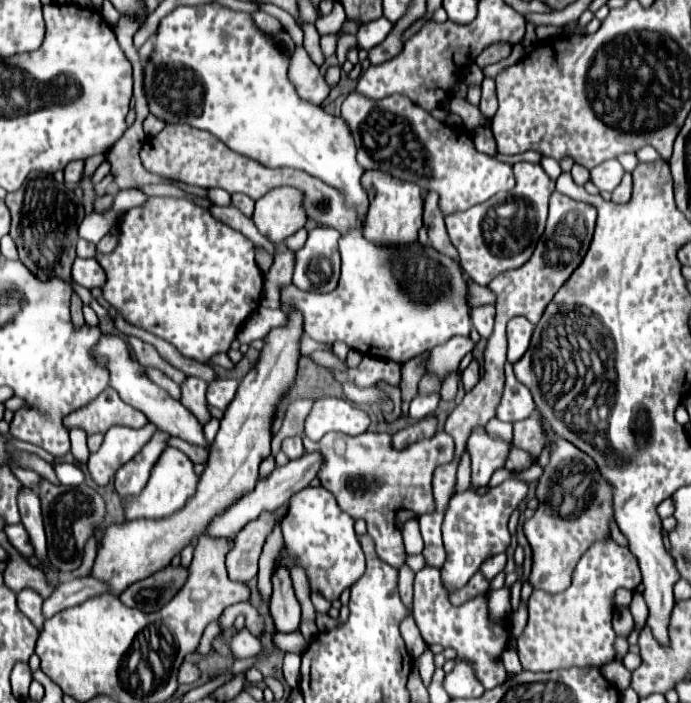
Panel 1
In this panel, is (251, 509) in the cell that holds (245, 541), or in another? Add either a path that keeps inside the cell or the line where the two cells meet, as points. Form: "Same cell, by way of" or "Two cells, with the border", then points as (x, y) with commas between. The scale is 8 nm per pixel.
Two cells, with the border (234, 538), (239, 531), (242, 531), (250, 522), (260, 518), (262, 514), (274, 513), (277, 509), (287, 505)

